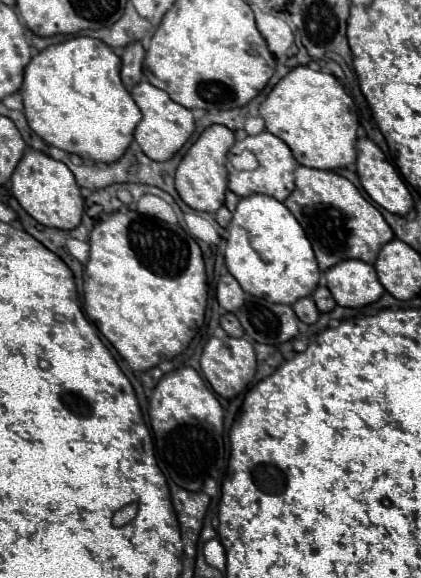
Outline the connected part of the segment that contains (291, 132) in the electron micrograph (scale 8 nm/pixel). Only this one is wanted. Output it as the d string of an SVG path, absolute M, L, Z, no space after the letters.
M309 66L293 68L269 92L259 106L259 114L265 120L265 128L291 148L299 164L319 170L337 170L355 162L357 108L333 74L311 70Z

